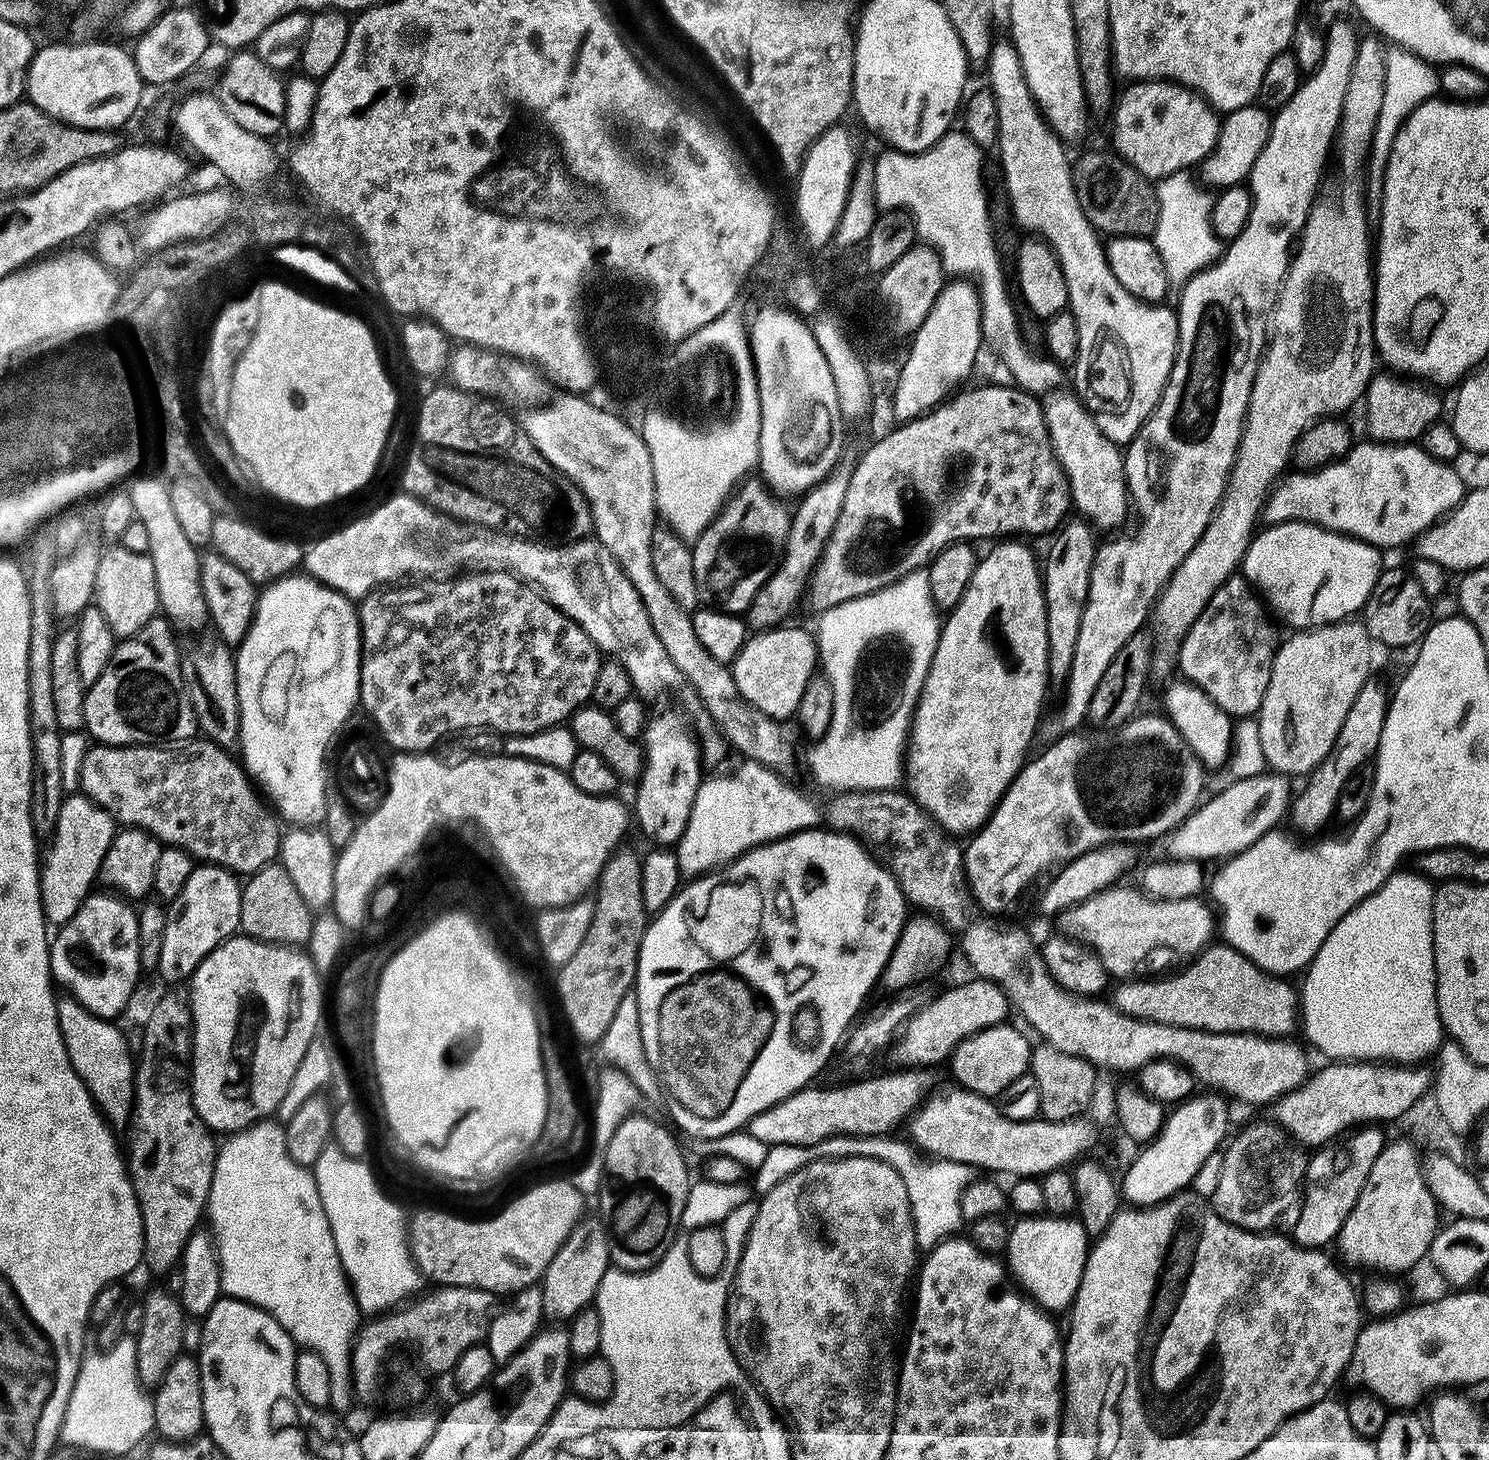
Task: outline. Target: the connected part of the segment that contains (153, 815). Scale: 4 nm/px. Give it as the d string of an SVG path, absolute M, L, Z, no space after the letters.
M194 738L185 744L179 745L176 750L161 745L93 745L89 747L82 761L79 787L81 793L90 797L96 804L102 806L113 815L113 819L119 825L125 827L139 827L146 829L152 836L169 847L185 848L193 859L203 863L220 864L229 868L237 875L249 876L257 872L265 865L273 863L281 853L283 831L280 830L281 821L271 810L271 807L263 800L259 791L255 789L243 765L231 757L232 754L225 748L218 747L207 738Z

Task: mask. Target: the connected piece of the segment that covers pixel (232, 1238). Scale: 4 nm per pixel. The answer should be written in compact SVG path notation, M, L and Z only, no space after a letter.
M272 1123L253 1124L243 1132L229 1135L225 1139L228 1141L219 1145L216 1154L206 1224L209 1224L207 1227L216 1245L216 1257L220 1259L220 1286L225 1297L245 1300L247 1304L269 1312L278 1326L286 1330L293 1344L314 1354L322 1354L326 1367L330 1369L331 1407L344 1414L354 1401L352 1343L360 1331L362 1313L338 1258L338 1246L326 1210L322 1210L315 1175L305 1165L290 1158L284 1128L279 1123Z

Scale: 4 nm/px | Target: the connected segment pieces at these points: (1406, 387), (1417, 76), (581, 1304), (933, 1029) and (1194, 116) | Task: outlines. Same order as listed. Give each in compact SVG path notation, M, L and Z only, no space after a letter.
M1388 370L1377 371L1362 397L1364 424L1372 435L1369 437L1390 444L1419 441L1425 430L1441 419L1440 411L1444 408L1439 394L1431 390L1436 391L1419 379L1401 378Z
M1393 47L1386 58L1386 95L1382 98L1382 110L1376 119L1376 129L1372 135L1372 151L1366 157L1368 172L1368 188L1373 194L1381 191L1384 183L1384 167L1388 165L1388 155L1392 149L1398 130L1406 122L1406 118L1419 104L1433 99L1440 86L1437 69L1427 60L1414 55L1406 48Z
M596 1214L585 1215L570 1230L566 1242L562 1242L558 1254L554 1254L550 1266L546 1266L543 1277L539 1281L538 1287L542 1290L542 1306L545 1317L551 1318L553 1316L556 1319L553 1321L567 1322L572 1319L574 1314L578 1314L578 1310L589 1307L595 1301L598 1286L602 1286L602 1278L608 1273L611 1264L610 1246L603 1220Z
M971 978L957 988L948 988L941 996L933 998L929 1004L915 1009L899 1029L890 1053L900 1066L924 1066L947 1061L957 1045L967 1036L989 1028L994 1024L1003 1024L1009 1019L1010 1003L1007 994L994 980Z
M1137 80L1125 88L1111 113L1111 147L1150 181L1191 169L1191 164L1199 165L1214 150L1221 117L1201 93L1171 80Z

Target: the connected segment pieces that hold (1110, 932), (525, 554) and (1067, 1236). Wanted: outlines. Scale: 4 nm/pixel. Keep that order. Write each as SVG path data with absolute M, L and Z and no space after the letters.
M1120 887L1106 888L1080 904L1065 908L1058 916L1067 935L1079 938L1098 954L1109 977L1162 974L1171 969L1168 961L1191 959L1213 943L1212 931L1217 931L1218 920L1213 909L1203 904L1203 899L1162 900L1149 896L1139 887Z
M512 534L501 535L500 549L496 552L496 564L497 569L505 572L512 573L513 576L517 576L518 579L523 580L533 586L535 586L542 593L544 599L550 601L559 612L569 616L572 621L584 631L588 637L590 637L595 643L597 648L600 649L601 653L607 654L613 660L619 660L622 666L626 666L626 670L630 674L632 679L632 687L641 697L649 698L648 696L656 696L659 692L668 692L671 688L676 688L679 684L685 683L685 678L682 673L678 670L678 666L674 666L674 662L670 658L670 654L666 652L666 646L662 646L662 642L658 642L658 634L654 634L654 626L650 626L650 618L646 614L646 610L642 606L642 602L638 598L638 594L634 590L632 583L626 578L626 574L618 566L618 562L610 554L610 550L606 550L606 546L602 546L600 541L595 538L576 538L571 542L564 542L568 544L535 544L535 539L532 538L517 538Z
M1028 1214L1016 1225L1012 1224L1008 1234L1008 1244L1006 1247L1006 1268L1017 1280L1015 1283L1027 1295L1031 1296L1041 1308L1048 1309L1053 1314L1059 1314L1060 1311L1067 1309L1076 1296L1078 1286L1082 1282L1082 1270L1088 1261L1088 1249L1090 1247L1090 1237L1082 1226L1079 1218L1073 1218L1071 1215L1056 1216L1053 1214Z

